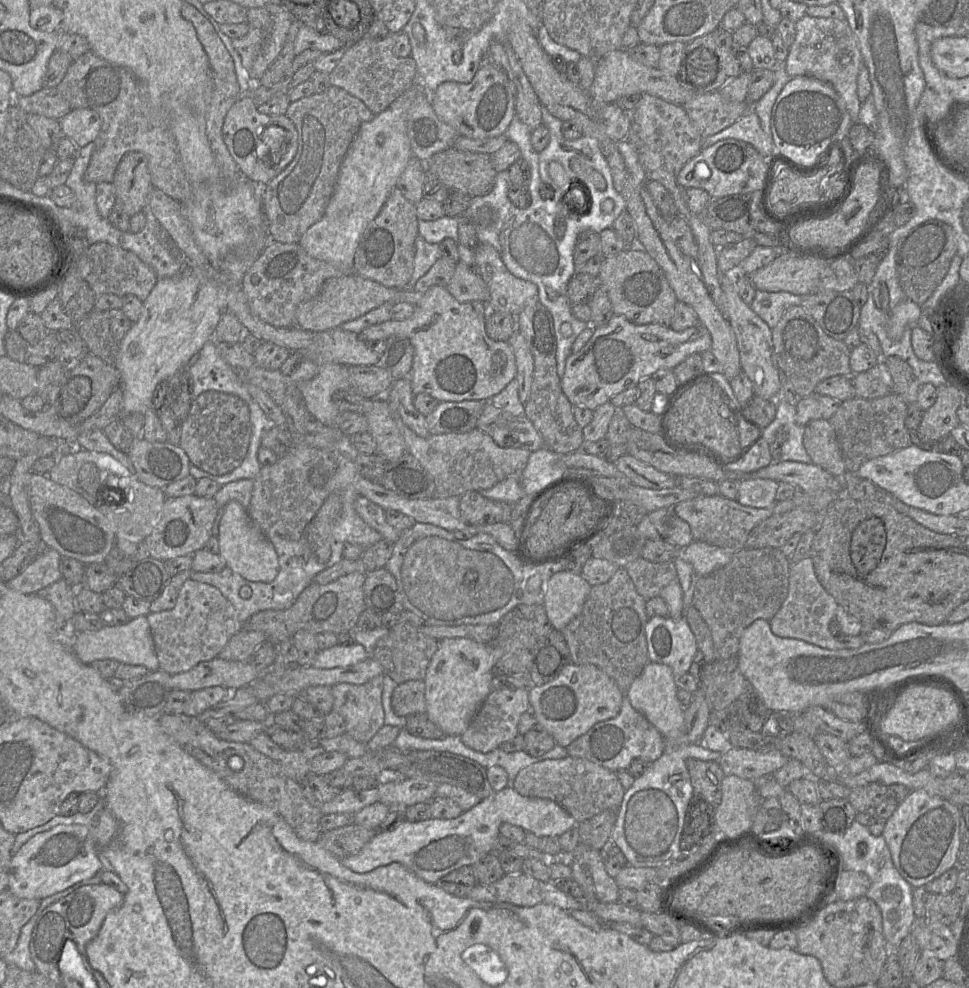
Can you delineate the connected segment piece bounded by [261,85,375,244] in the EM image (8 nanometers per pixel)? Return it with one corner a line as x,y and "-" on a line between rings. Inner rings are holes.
330,86
322,93
291,102
285,112
295,125
298,134
298,148
290,164
268,184
261,188
261,200
270,240
298,244
307,229
324,215
338,178
341,162
363,122
375,116
359,99
345,90

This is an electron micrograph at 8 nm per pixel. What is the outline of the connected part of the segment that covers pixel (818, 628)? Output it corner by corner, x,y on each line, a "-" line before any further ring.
811,557
790,564
789,590
779,611
770,620
772,632
783,638
804,640
822,648
845,649
844,644
829,630
829,623
835,617
838,603
820,583

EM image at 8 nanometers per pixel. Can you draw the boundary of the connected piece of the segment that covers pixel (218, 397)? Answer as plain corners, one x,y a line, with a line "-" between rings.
206,391
192,400
189,414
182,424
179,446
191,464
213,475
224,475
237,468
246,457
252,435
250,411
240,397

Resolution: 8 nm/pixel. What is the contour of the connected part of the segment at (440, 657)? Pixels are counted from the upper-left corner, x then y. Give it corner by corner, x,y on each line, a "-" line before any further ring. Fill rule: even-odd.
444,638
426,670
425,701
429,719
446,735
461,736
491,690
493,667
500,649
469,638

